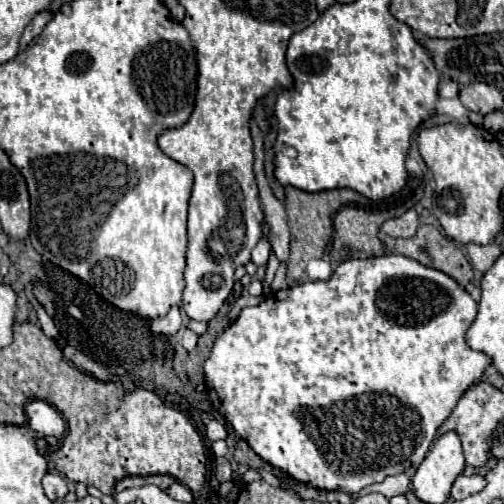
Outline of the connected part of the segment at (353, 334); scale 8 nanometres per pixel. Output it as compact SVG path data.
M386 254L378 258L364 258L364 260L346 260L340 264L330 280L316 280L316 282L302 282L292 288L280 290L270 294L258 306L244 308L234 324L230 324L214 342L210 358L204 364L208 396L214 408L232 424L236 434L248 442L248 446L268 464L280 468L288 474L294 482L326 490L326 492L346 492L356 494L362 488L382 482L386 476L402 474L410 466L416 466L428 454L434 436L450 416L452 408L458 404L460 396L466 392L468 386L482 378L486 366L490 366L490 358L482 352L472 350L466 344L466 330L476 318L478 304L472 296L458 286L456 280L438 272L434 268L422 266L420 262L406 258L402 254Z

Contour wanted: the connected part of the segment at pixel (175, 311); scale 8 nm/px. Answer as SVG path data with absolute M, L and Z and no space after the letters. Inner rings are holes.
M177 306L172 307L168 314L151 322L149 328L155 335L166 337L174 336L182 326L180 310Z

